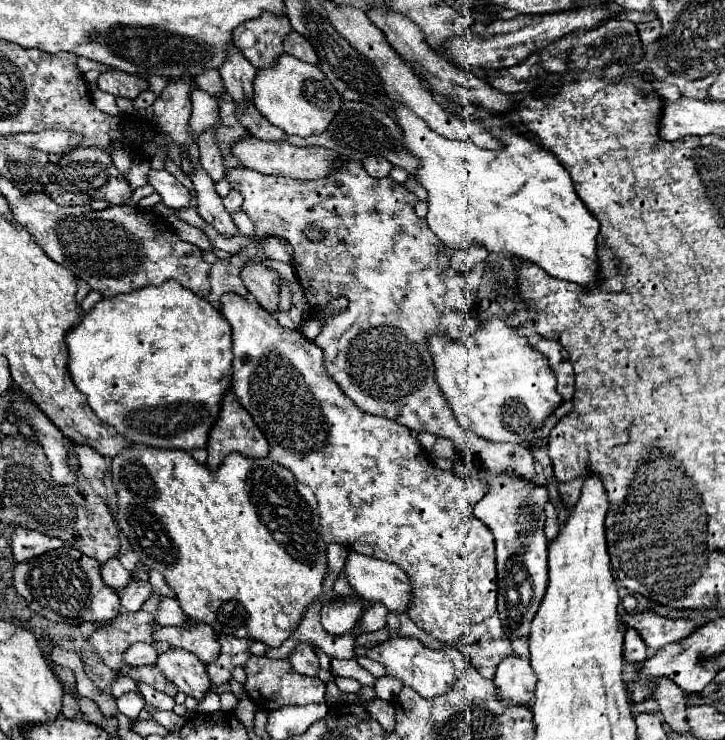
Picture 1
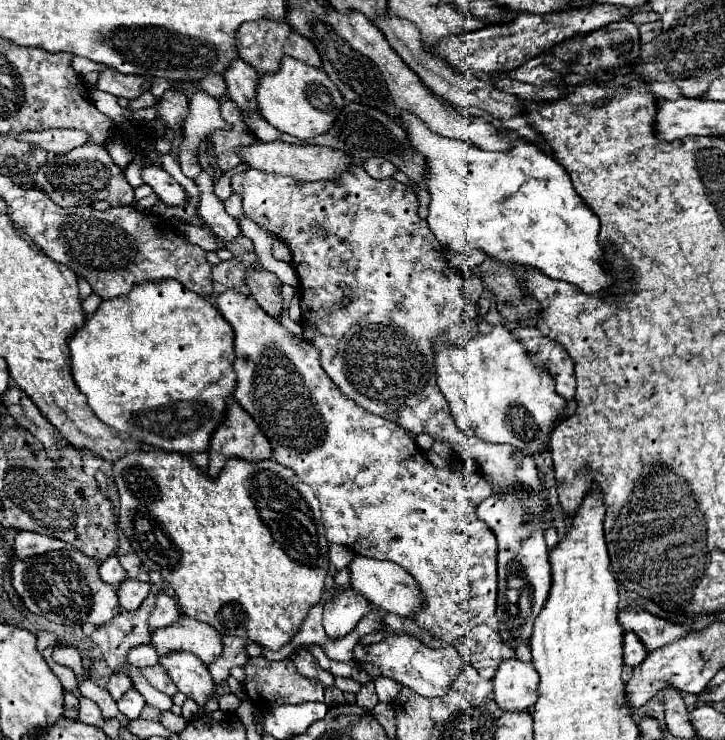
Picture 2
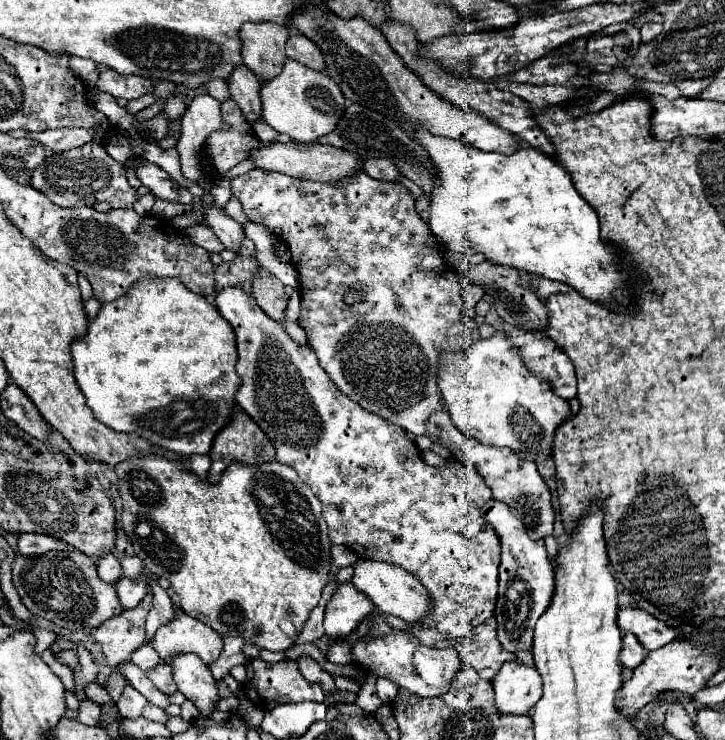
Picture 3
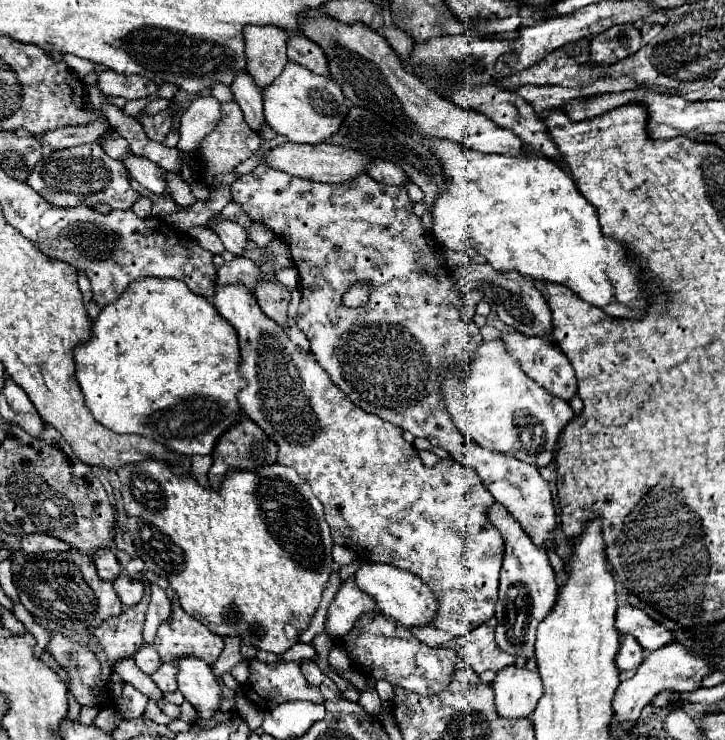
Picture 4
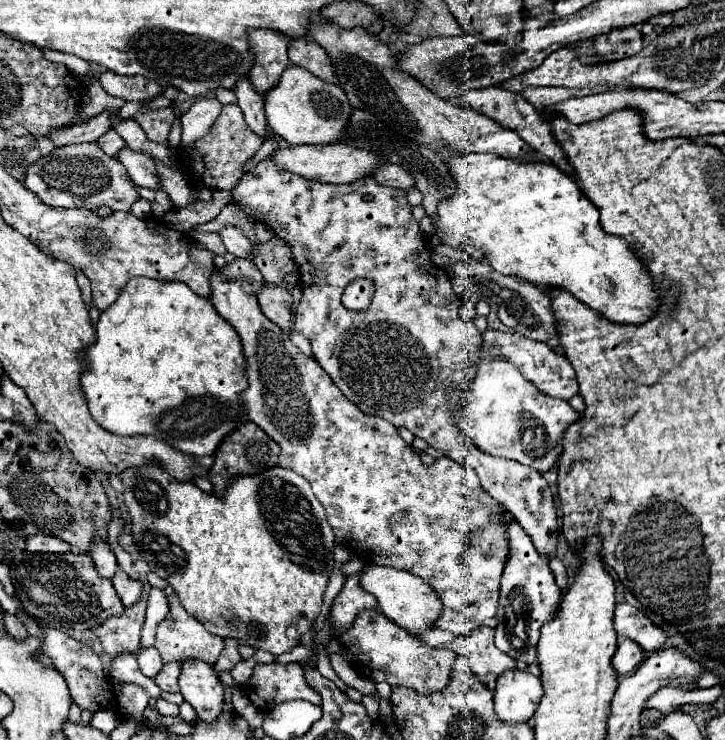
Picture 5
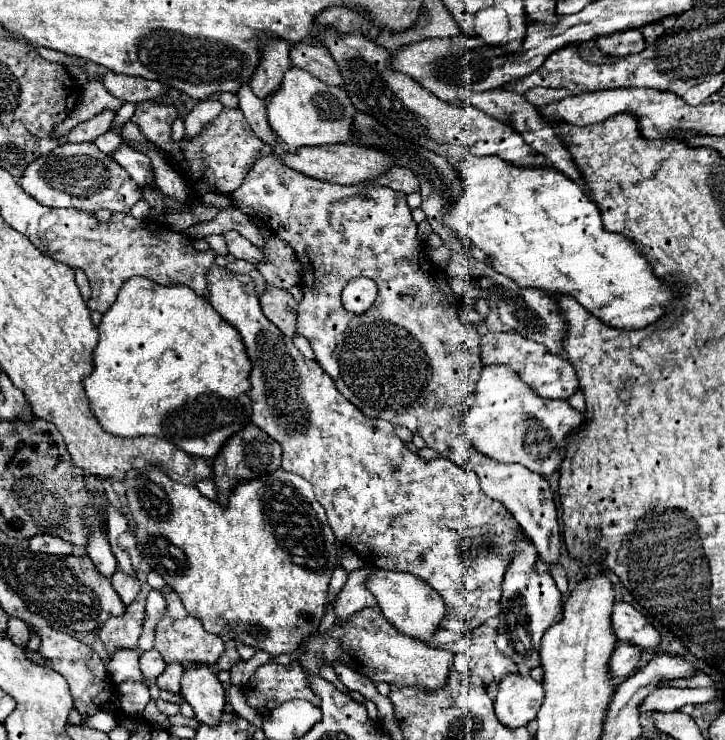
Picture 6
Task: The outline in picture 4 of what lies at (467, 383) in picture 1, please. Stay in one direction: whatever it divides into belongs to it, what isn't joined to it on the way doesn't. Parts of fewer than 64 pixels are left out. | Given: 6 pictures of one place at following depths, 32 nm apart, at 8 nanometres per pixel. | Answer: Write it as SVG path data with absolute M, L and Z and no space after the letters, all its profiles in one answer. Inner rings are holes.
M500 340L482 342L470 368L472 372L466 384L452 374L448 374L442 384L448 412L458 428L474 444L486 450L514 456L520 462L536 468L546 468L552 464L554 454L558 452L558 436L574 418L570 404L542 392L542 388L538 388L538 384L534 384L534 380L530 380L522 368L518 368L518 364L506 356Z

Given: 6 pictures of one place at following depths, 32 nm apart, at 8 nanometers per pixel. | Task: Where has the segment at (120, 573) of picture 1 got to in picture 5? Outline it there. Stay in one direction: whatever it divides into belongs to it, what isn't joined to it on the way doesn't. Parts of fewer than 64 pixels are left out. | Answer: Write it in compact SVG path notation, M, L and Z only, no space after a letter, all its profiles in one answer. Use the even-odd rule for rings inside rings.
M94 540L90 550L88 550L90 558L94 560L96 564L96 570L100 576L104 578L112 578L116 572L118 572L118 562L116 562L116 556L112 554L110 550L110 544L106 540Z

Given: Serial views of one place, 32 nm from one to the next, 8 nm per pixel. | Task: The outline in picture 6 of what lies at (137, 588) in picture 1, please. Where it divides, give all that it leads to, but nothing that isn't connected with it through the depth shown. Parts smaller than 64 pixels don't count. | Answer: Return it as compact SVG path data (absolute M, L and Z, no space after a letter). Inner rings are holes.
M116 570L114 576L110 578L112 580L112 586L114 590L118 592L118 596L122 598L122 602L128 606L140 592L140 582L134 578L134 576L128 576L126 572L122 570Z

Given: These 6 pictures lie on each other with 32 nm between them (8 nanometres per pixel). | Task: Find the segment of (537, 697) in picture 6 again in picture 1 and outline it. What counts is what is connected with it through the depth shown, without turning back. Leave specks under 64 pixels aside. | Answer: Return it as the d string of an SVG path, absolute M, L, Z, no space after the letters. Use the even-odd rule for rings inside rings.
M508 656L498 664L494 684L498 688L498 700L504 706L530 706L536 690L536 674L530 668L530 660L520 656Z

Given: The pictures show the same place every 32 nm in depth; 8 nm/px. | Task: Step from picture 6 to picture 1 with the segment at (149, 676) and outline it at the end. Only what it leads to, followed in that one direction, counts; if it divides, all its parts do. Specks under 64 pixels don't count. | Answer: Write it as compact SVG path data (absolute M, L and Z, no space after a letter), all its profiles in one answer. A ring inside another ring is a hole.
M134 644L126 650L124 654L124 660L126 664L130 666L148 666L148 664L154 664L158 658L158 652L152 644Z

